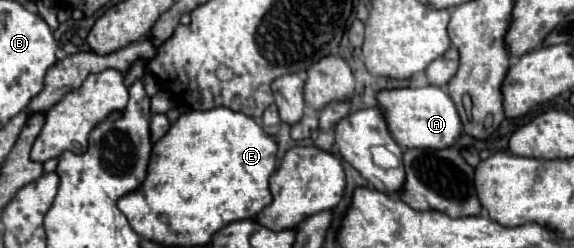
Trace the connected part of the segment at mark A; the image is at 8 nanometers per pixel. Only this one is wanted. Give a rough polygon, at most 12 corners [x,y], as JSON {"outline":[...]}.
{"outline":[[442,87],[380,89],[400,147],[444,149],[462,123]]}

